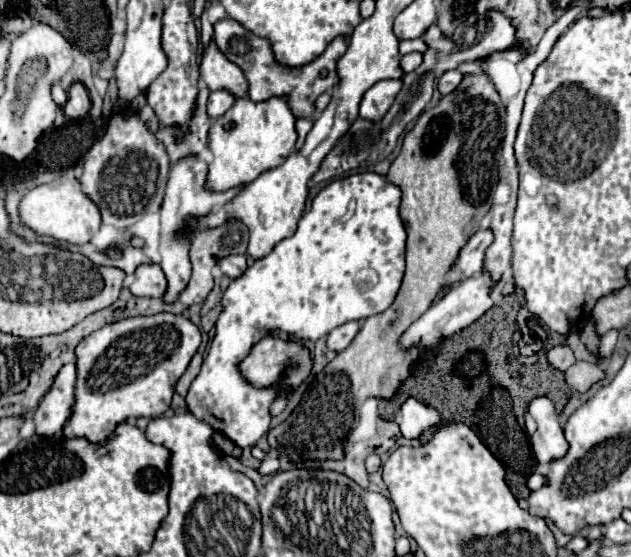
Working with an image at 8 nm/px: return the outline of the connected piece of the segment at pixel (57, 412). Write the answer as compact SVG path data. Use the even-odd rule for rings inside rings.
M65 364L55 376L51 390L41 398L35 412L37 434L53 436L63 430L73 408L73 388L75 388L77 370L75 364Z

